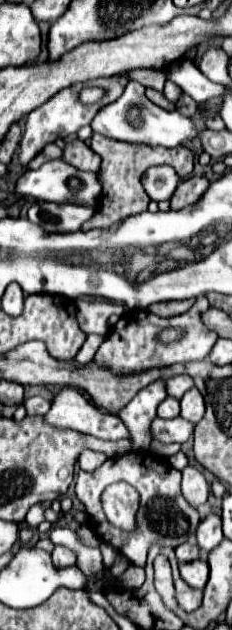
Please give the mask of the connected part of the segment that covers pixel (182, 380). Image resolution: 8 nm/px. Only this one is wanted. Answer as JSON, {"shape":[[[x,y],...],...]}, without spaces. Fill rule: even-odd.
{"shape":[[[177,375],[177,377],[171,377],[167,381],[167,393],[171,397],[175,397],[175,399],[181,399],[193,387],[195,387],[195,383],[193,383],[193,379],[189,375]]]}

